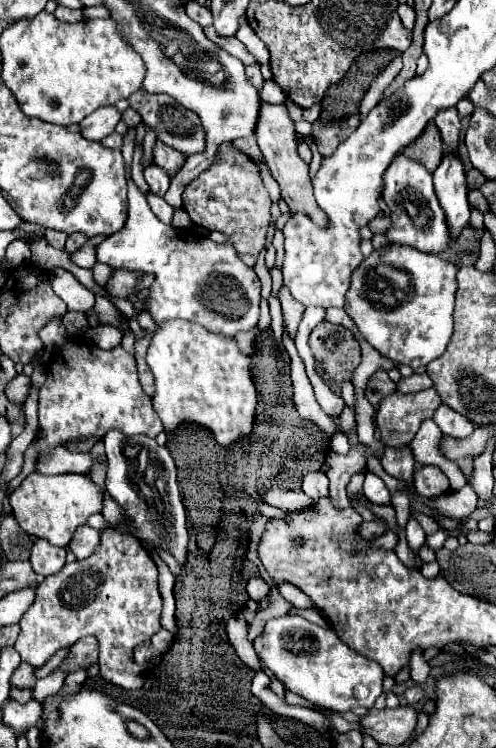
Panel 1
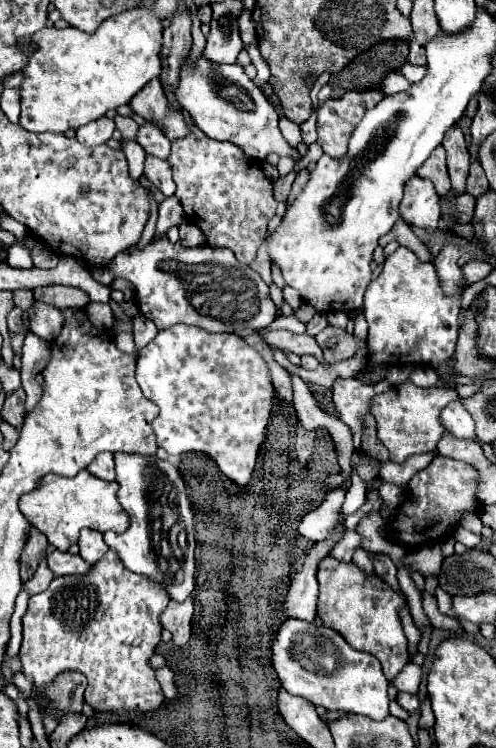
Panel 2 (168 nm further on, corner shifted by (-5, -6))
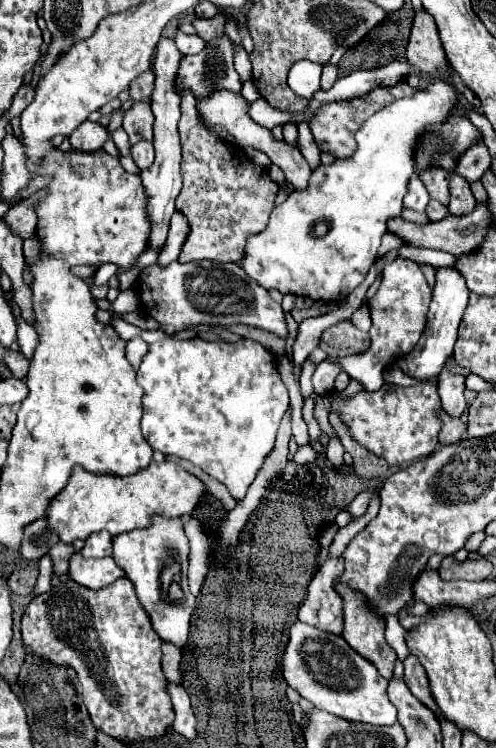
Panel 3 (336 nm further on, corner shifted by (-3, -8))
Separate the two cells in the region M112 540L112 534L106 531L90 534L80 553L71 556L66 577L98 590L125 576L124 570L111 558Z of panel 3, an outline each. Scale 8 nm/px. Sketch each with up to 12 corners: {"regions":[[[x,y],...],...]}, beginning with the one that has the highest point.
{"regions":[[[94,532],[80,550],[84,558],[111,556],[113,536]],[[71,556],[66,575],[94,590],[125,572],[111,556]]]}

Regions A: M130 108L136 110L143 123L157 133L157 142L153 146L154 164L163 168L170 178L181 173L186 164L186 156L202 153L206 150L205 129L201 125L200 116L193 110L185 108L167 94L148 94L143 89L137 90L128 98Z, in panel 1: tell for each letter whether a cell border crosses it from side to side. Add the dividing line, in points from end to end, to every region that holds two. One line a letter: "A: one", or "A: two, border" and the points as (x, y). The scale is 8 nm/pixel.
A: two, border (157, 140), (159, 139), (176, 149), (185, 157)

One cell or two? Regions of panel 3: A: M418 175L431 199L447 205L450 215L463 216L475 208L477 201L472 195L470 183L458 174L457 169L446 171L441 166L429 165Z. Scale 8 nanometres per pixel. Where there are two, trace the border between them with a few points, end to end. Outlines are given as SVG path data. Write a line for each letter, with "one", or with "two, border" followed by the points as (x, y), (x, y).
A: two, border (449, 171), (449, 201), (447, 204)

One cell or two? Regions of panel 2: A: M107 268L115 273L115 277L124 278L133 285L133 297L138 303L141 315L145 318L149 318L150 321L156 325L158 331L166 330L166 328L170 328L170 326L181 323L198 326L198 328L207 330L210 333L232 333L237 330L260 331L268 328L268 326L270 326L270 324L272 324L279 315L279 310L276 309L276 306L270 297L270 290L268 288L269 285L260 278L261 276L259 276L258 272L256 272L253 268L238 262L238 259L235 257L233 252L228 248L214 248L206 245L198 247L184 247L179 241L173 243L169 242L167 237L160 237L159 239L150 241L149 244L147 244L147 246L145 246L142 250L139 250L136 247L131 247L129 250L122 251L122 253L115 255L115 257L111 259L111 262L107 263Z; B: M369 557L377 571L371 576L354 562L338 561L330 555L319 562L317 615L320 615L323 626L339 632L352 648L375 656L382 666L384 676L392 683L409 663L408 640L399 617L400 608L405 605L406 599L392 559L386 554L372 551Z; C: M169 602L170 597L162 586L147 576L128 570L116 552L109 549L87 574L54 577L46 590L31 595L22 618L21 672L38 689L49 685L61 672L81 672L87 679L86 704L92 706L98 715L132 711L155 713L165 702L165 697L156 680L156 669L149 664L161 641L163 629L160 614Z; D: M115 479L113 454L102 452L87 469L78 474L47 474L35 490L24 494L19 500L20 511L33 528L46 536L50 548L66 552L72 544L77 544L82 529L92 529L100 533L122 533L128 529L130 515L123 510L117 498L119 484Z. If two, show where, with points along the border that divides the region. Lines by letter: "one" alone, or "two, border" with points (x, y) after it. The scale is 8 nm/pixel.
A: one
B: two, border (376, 572), (387, 584), (402, 595)
C: one
D: two, border (87, 468), (91, 474), (102, 479), (114, 481)

